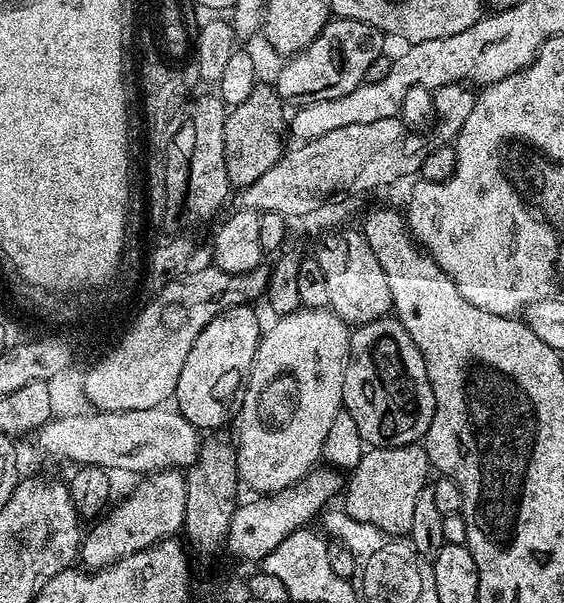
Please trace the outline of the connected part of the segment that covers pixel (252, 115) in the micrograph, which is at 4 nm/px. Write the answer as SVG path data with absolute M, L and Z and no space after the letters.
M259 83L254 86L252 95L244 99L244 103L233 106L227 112L224 123L224 161L228 167L228 179L231 186L245 187L256 183L256 179L260 179L260 175L264 175L264 171L271 169L282 157L284 152L282 136L285 138L288 133L288 109L286 113L285 108L287 109L287 106L273 84Z

